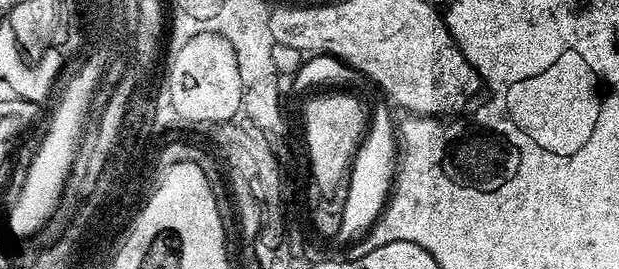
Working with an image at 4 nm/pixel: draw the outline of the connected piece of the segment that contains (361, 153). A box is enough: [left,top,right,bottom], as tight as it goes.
[337,101,398,243]

